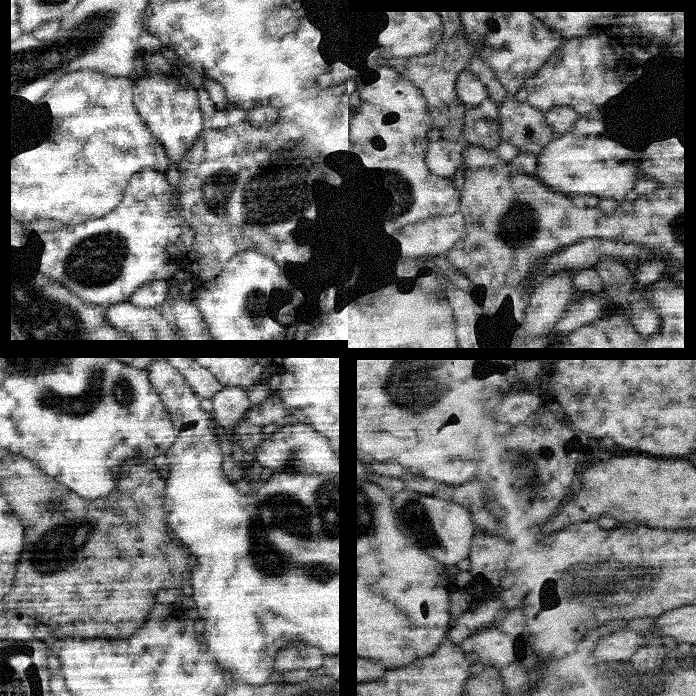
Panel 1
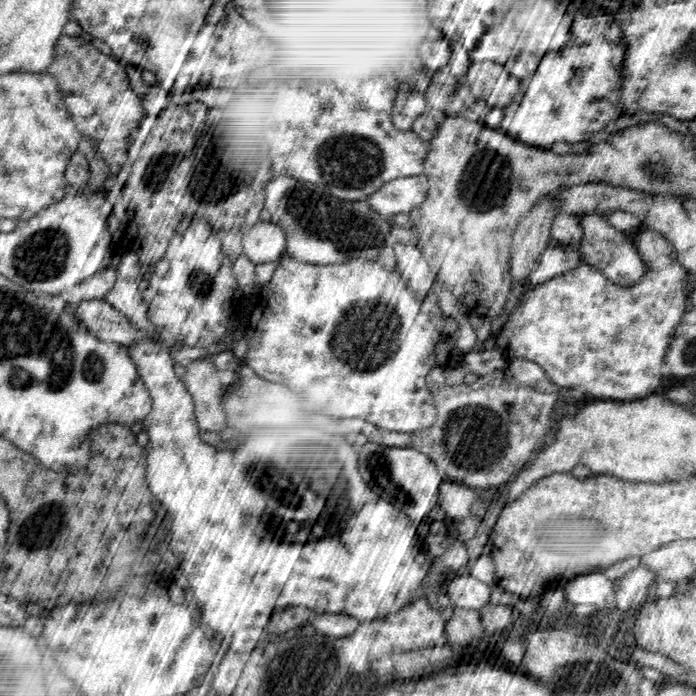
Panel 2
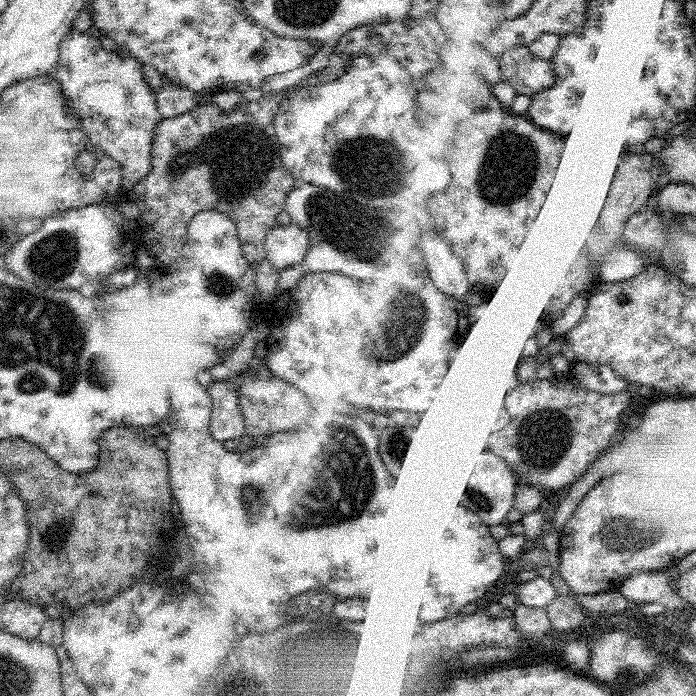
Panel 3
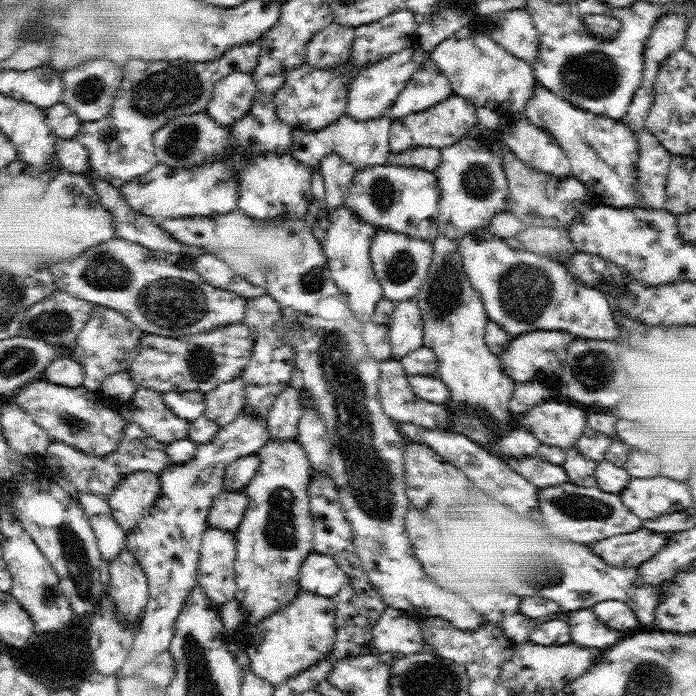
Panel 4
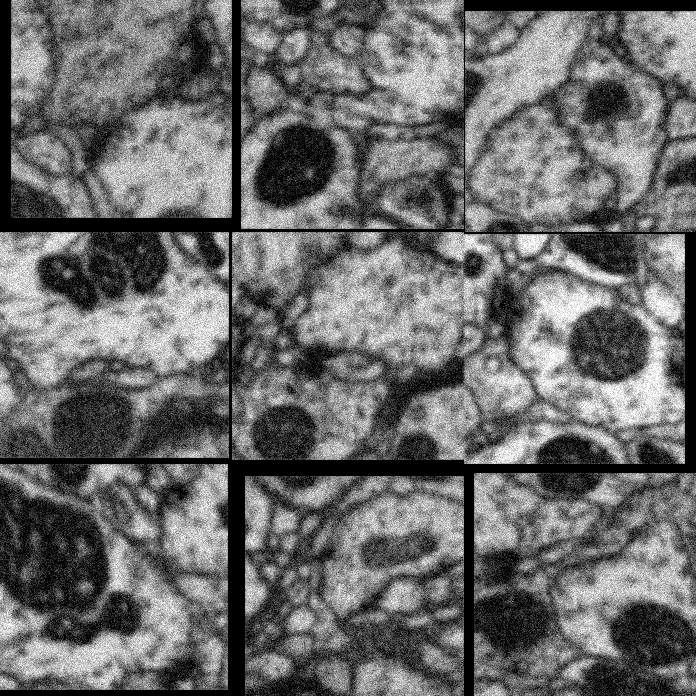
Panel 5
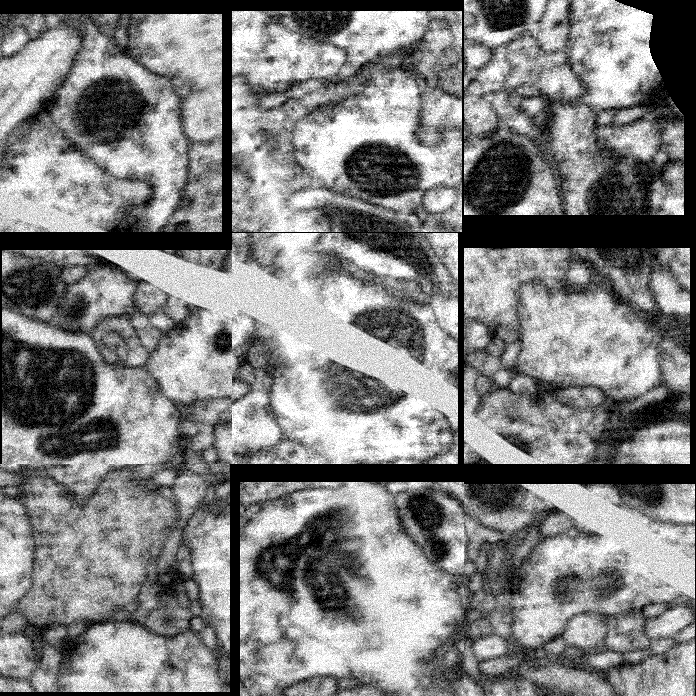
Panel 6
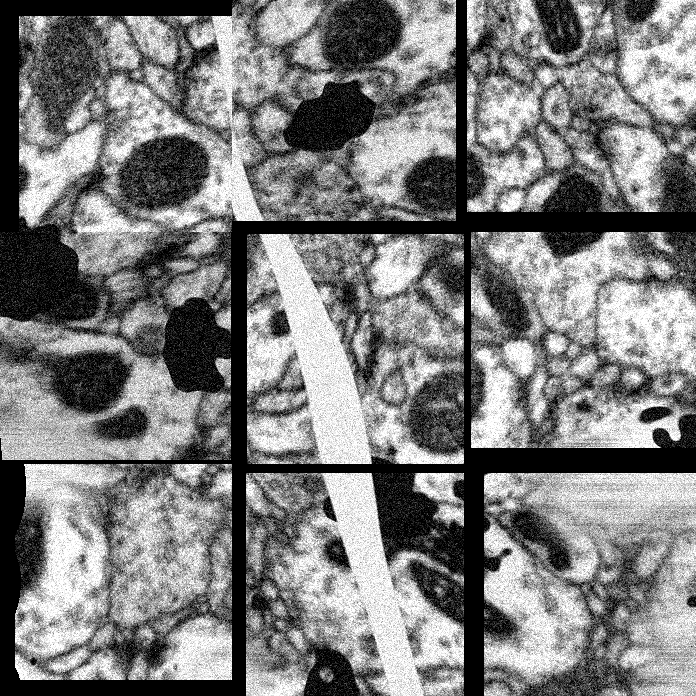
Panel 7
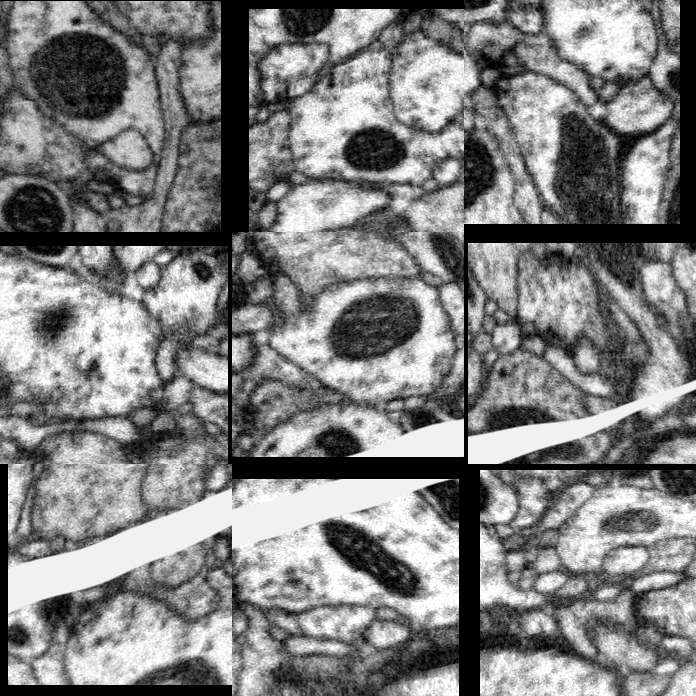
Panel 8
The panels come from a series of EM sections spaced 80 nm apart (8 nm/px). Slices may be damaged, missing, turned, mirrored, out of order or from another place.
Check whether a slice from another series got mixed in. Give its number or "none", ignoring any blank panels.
4

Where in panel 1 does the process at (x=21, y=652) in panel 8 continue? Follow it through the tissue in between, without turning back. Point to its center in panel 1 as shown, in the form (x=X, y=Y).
(x=15, y=626)

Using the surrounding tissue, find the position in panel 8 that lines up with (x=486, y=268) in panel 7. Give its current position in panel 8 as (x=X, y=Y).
(x=425, y=231)

